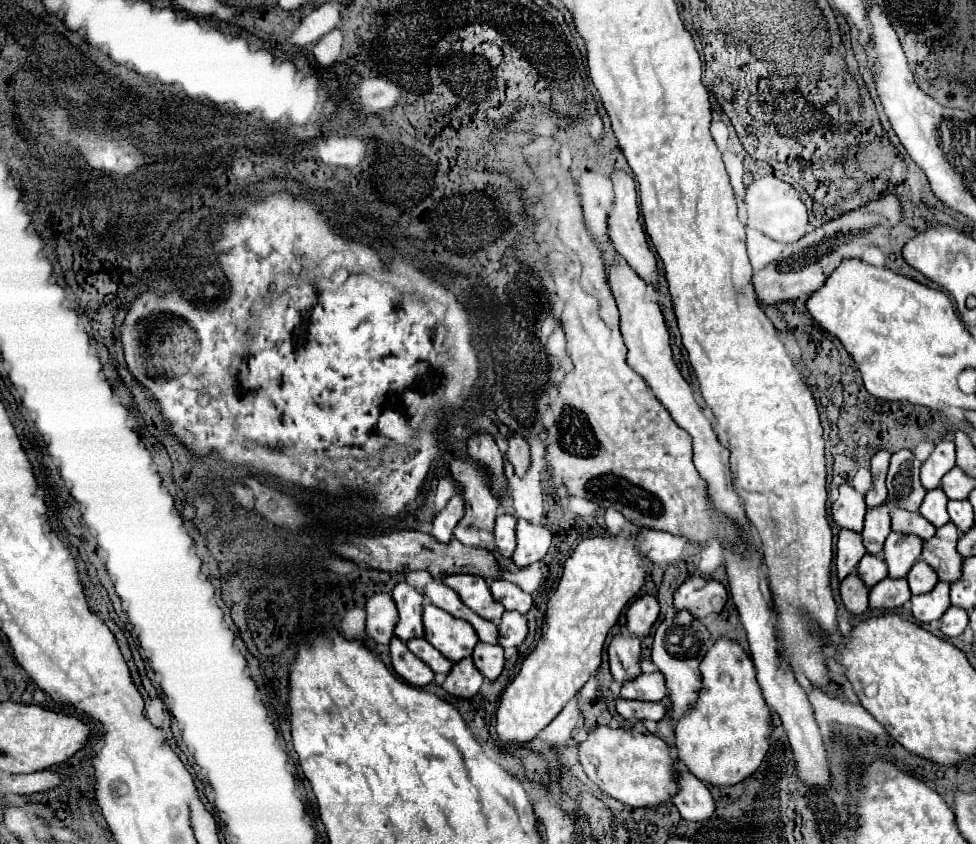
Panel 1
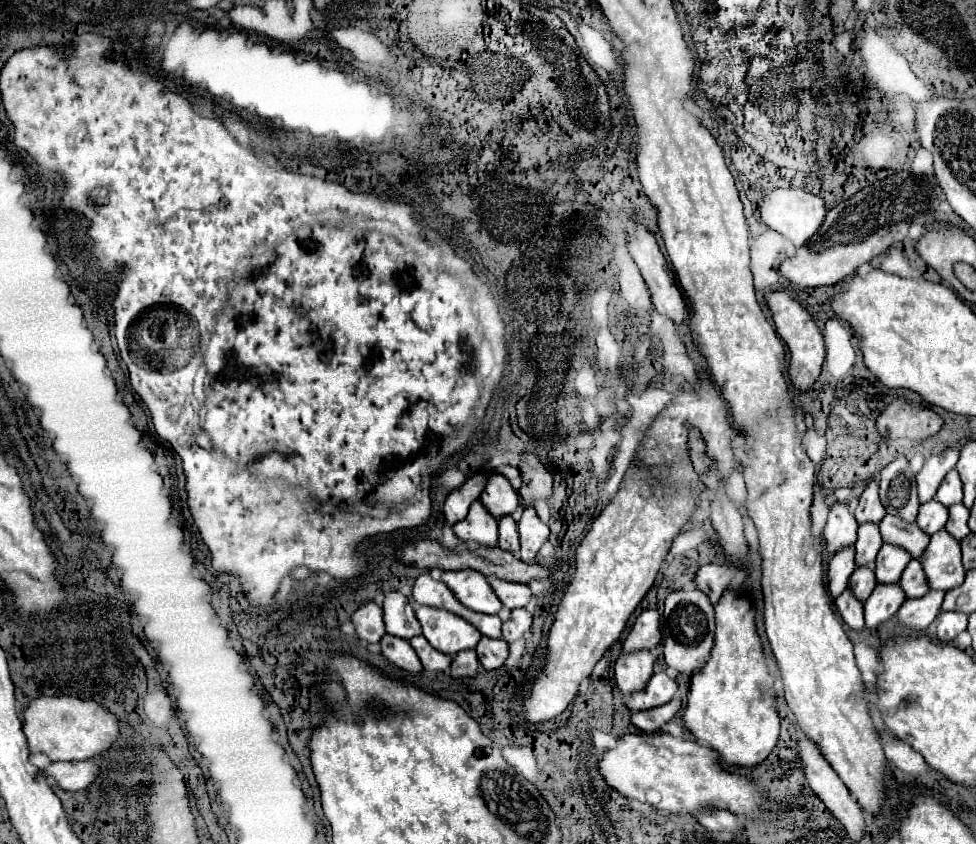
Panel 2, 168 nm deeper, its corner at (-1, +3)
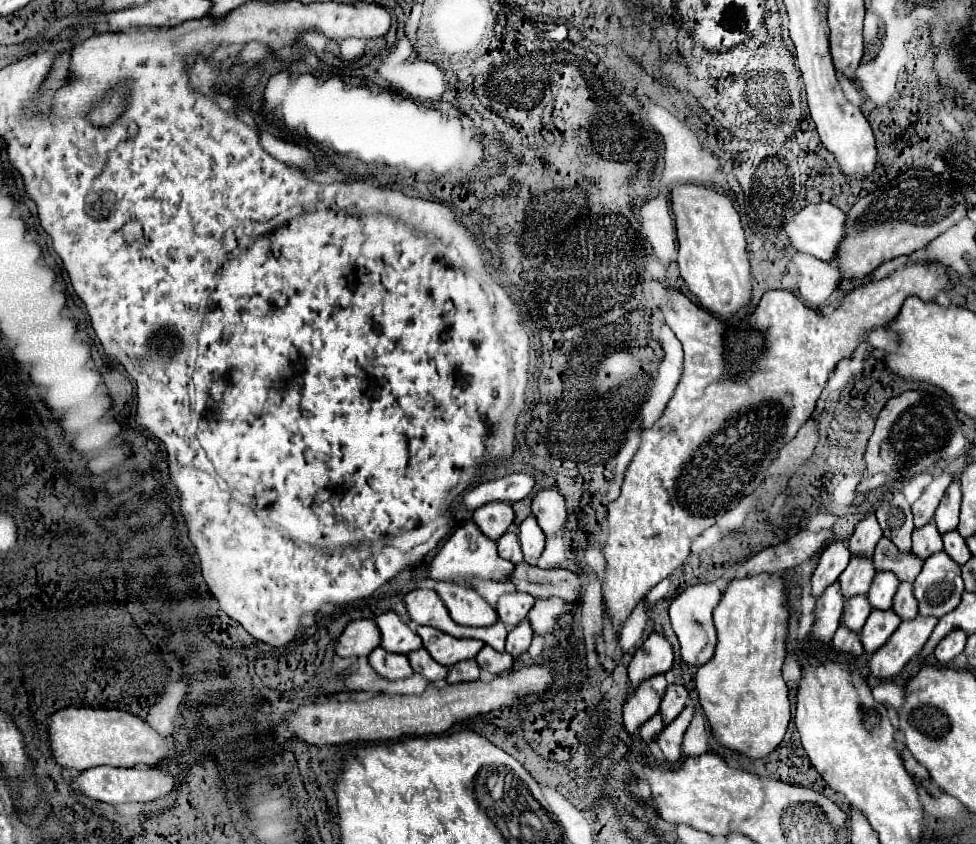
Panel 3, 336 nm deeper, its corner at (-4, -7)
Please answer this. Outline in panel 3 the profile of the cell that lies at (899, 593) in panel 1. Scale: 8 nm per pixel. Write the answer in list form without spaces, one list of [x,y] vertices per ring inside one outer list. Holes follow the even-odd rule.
[[[892,608],[890,610],[872,610],[860,632],[864,650],[876,652],[894,634],[900,622],[902,622],[900,616],[896,616]]]

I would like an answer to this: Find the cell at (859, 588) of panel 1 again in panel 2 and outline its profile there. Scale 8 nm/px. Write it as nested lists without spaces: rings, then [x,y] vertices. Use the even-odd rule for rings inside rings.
[[[845,590],[837,600],[835,600],[835,608],[837,614],[843,618],[843,622],[853,628],[853,630],[861,630],[863,624],[863,604],[851,594],[851,590]]]

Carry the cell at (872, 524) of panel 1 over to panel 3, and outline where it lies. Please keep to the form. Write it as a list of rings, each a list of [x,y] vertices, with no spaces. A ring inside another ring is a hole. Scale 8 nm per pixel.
[[[852,556],[846,570],[840,574],[838,582],[842,586],[844,598],[852,598],[856,594],[866,594],[872,578],[874,578],[874,560],[868,556]]]

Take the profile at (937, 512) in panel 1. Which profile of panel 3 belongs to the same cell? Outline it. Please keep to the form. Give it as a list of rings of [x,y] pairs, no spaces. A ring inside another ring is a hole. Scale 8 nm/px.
[[[928,522],[922,528],[916,528],[912,538],[914,538],[912,552],[916,552],[920,558],[928,558],[934,552],[942,550],[942,534],[938,532],[934,522]]]

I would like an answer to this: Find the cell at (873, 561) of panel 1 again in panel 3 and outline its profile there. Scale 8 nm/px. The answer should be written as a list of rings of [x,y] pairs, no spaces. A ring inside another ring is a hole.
[[[866,594],[852,596],[852,600],[846,600],[846,604],[844,604],[842,622],[848,624],[848,628],[852,628],[854,632],[858,632],[864,626],[870,610],[872,610],[872,606],[868,604],[868,596]]]

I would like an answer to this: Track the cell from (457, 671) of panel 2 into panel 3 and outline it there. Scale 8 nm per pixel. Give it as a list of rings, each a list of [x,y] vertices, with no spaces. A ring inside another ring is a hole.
[[[462,660],[460,664],[454,664],[450,668],[450,674],[446,678],[448,684],[460,684],[460,682],[472,682],[478,680],[480,674],[480,666],[476,664],[476,660]]]

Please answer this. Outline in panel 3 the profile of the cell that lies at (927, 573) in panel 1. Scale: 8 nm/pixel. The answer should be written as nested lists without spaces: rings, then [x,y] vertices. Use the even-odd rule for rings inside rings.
[[[900,582],[898,586],[898,592],[894,596],[894,606],[896,614],[902,618],[902,620],[912,620],[918,616],[918,604],[914,600],[914,586],[908,584],[908,582]]]

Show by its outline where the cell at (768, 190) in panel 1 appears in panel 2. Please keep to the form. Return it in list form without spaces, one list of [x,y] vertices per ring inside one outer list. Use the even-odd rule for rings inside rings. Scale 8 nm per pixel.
[[[777,188],[777,190],[767,192],[767,196],[763,198],[763,204],[761,204],[763,222],[769,228],[773,228],[775,232],[783,234],[795,246],[803,246],[821,228],[821,222],[825,220],[825,214],[827,214],[825,200],[815,196],[815,194],[809,194],[805,190],[791,190],[791,188],[783,190],[783,188]]]

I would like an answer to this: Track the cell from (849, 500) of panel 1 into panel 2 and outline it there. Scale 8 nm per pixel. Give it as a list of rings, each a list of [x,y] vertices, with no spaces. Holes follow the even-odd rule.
[[[837,502],[831,506],[829,520],[823,528],[823,538],[825,538],[825,550],[829,558],[847,546],[853,546],[857,538],[857,520],[849,512],[847,504]]]

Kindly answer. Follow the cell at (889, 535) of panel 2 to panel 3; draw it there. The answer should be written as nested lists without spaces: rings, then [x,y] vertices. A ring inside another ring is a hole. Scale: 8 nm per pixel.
[[[880,538],[874,550],[874,564],[876,570],[890,570],[900,580],[914,582],[914,578],[920,574],[924,560],[916,556],[914,552],[900,552],[890,538]]]

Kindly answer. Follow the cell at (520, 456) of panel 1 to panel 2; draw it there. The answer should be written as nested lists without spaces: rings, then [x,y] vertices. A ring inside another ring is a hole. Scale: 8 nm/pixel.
[[[521,454],[519,470],[523,476],[519,494],[523,496],[523,500],[543,500],[551,496],[553,474],[547,472],[547,468],[539,462],[535,454]]]

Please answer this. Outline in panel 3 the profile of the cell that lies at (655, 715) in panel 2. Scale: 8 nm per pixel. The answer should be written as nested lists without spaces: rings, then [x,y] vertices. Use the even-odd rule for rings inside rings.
[[[688,704],[680,716],[676,716],[676,720],[672,720],[672,724],[668,724],[658,736],[656,736],[656,744],[658,748],[662,750],[664,758],[670,760],[670,762],[676,762],[680,756],[682,756],[682,734],[686,732],[690,720],[692,720],[692,714],[694,714],[694,706]]]

